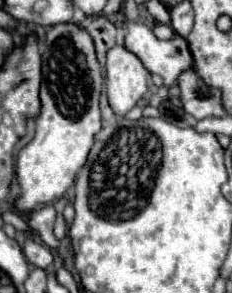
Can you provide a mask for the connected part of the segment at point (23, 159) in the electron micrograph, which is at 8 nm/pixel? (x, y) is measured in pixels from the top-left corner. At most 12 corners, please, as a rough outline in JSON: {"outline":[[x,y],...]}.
{"outline":[[50,27],[42,113],[16,157],[16,207],[60,199],[100,115],[90,33]]}

